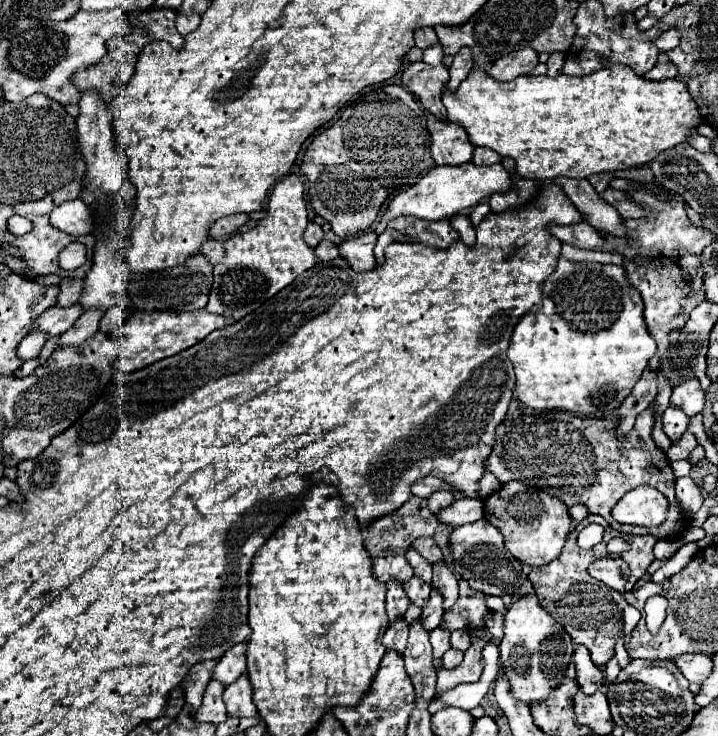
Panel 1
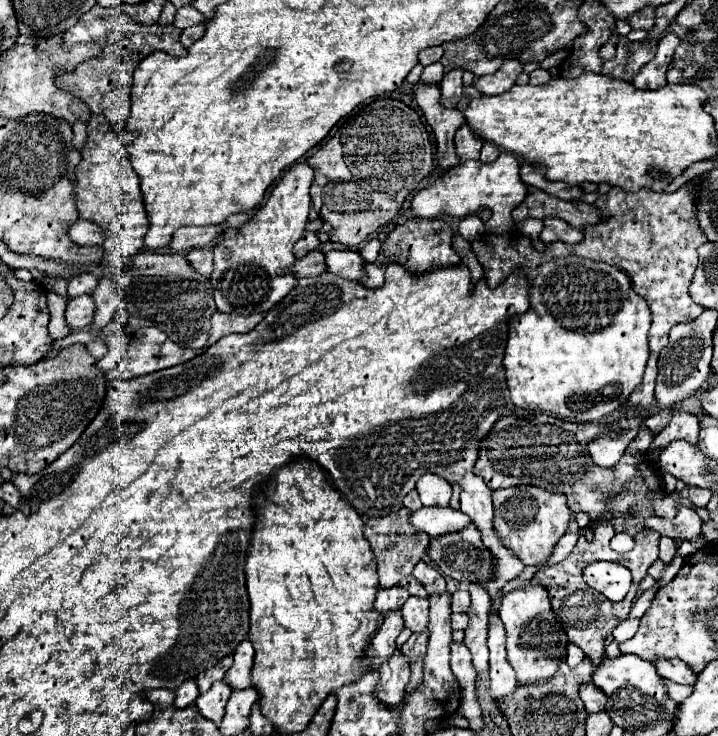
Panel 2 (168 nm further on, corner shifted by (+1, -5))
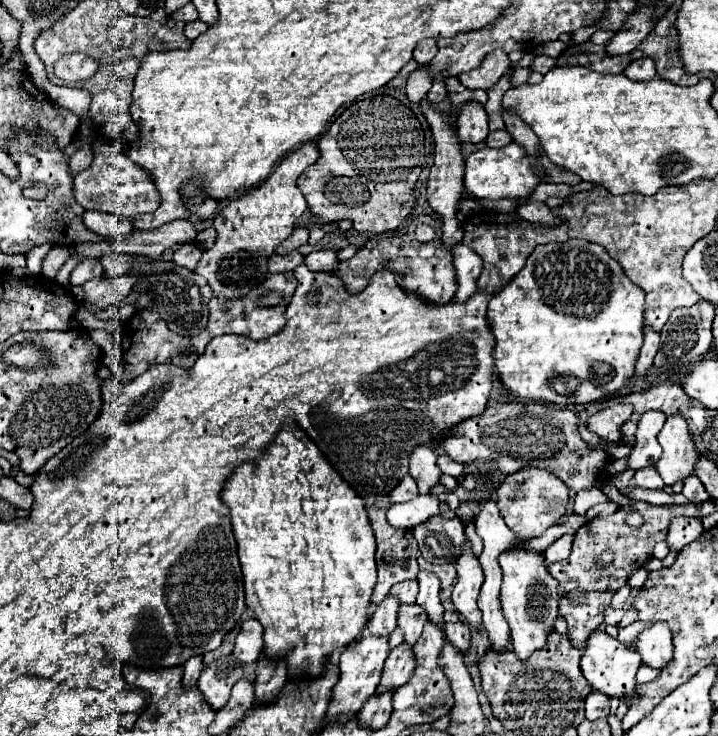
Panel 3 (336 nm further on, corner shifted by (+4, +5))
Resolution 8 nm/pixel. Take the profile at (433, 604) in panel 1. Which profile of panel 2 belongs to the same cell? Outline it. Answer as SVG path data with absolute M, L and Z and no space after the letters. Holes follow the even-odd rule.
M428 630L426 632L418 632L418 634L412 634L408 638L408 642L400 648L400 652L406 656L408 664L416 662L418 658L422 658L426 654L426 642L428 642Z

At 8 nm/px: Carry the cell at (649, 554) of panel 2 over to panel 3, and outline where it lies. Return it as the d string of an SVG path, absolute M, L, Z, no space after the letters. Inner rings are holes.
M635 502L633 506L623 506L619 512L615 512L609 518L593 518L585 524L579 534L575 534L571 556L563 562L549 564L549 574L559 582L559 614L567 622L567 636L575 648L583 648L587 638L597 630L597 626L603 622L605 608L611 606L613 594L627 582L627 578L643 566L653 556L653 546L661 540L665 540L669 522L673 516L697 516L697 506L651 506L647 502ZM631 512L639 512L643 516L643 524L639 528L633 528L625 522L625 516ZM593 526L593 530L589 530ZM583 532L583 534L581 534ZM603 552L613 552L613 562L603 566L599 564L599 556Z

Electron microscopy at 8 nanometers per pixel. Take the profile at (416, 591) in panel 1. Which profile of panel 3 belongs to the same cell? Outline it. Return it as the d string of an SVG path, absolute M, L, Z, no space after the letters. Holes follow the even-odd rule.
M413 604L413 606L399 606L397 618L399 618L397 624L405 632L405 642L409 646L413 646L419 640L421 630L423 630L423 624L427 620L425 610L421 610L421 606L417 606L417 604Z

